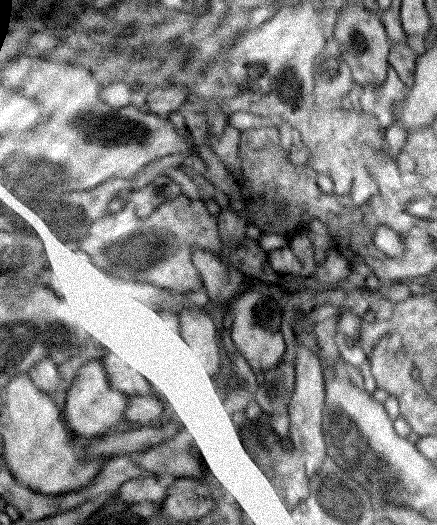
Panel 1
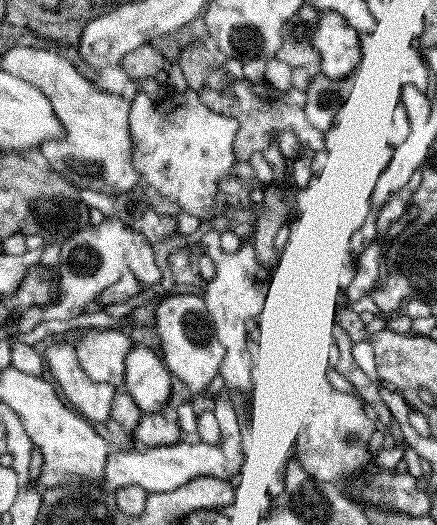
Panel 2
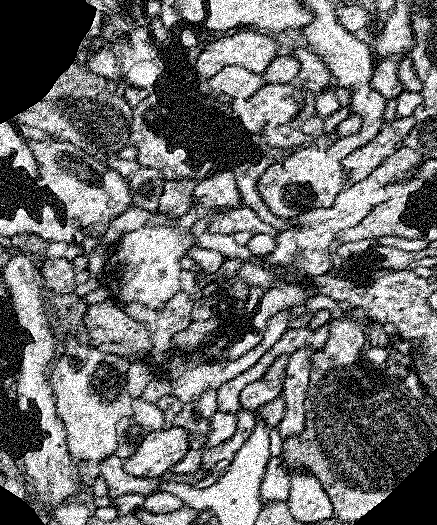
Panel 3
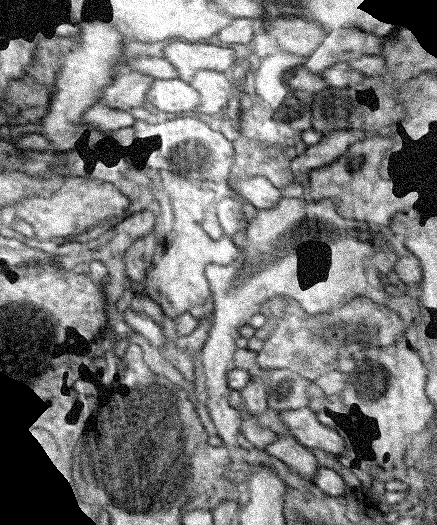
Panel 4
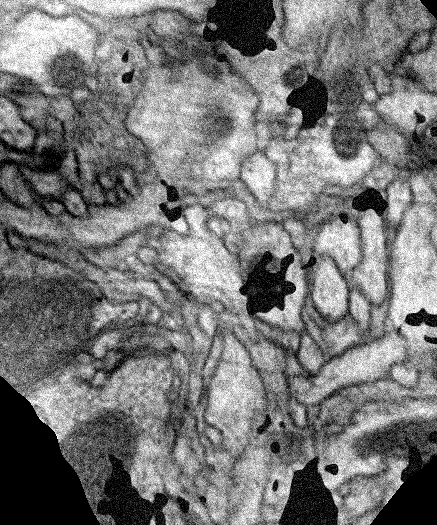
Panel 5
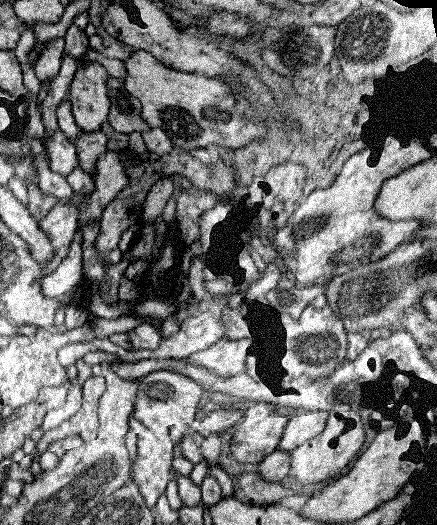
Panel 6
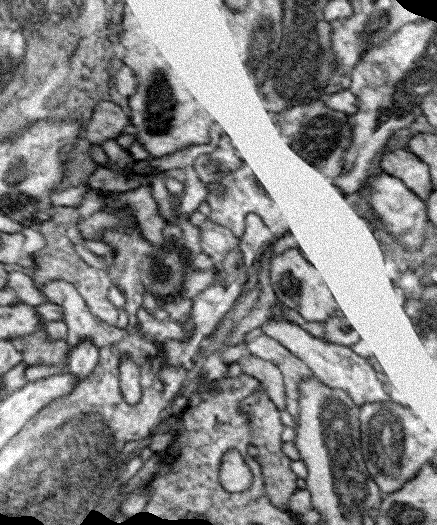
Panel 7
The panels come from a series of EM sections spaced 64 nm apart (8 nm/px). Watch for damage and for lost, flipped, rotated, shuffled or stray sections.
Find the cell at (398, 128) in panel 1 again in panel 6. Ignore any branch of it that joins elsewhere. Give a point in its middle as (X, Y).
(82, 184)

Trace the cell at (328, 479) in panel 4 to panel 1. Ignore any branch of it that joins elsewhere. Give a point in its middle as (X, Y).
(414, 21)

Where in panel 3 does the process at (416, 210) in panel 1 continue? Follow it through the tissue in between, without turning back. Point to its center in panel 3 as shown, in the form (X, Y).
(268, 387)

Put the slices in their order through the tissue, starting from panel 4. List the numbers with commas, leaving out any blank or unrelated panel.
4, 5, 2, 3, 6, 7, 1

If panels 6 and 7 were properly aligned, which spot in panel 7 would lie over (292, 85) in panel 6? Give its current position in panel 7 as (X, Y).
(25, 95)

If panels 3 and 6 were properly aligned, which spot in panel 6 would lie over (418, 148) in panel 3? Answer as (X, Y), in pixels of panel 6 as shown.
(127, 488)

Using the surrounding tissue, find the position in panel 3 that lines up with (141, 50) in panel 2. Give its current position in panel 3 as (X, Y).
(46, 285)

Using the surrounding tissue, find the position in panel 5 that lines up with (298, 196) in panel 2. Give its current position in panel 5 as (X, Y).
(97, 227)

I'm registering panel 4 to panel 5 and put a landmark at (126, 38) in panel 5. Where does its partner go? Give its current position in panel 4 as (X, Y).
(398, 309)

